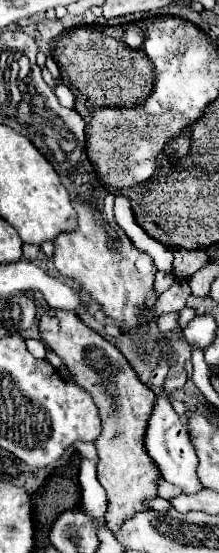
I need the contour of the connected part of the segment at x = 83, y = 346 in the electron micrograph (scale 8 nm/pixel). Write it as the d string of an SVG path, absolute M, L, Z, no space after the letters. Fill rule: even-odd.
M51 308L39 318L39 334L41 340L67 364L75 384L93 396L101 412L103 432L95 442L99 452L97 476L107 490L107 526L117 532L117 526L137 514L137 510L147 510L143 498L157 496L159 472L149 454L145 454L145 444L141 442L145 422L155 404L155 392L137 378L125 356L111 342L91 330L75 312Z

